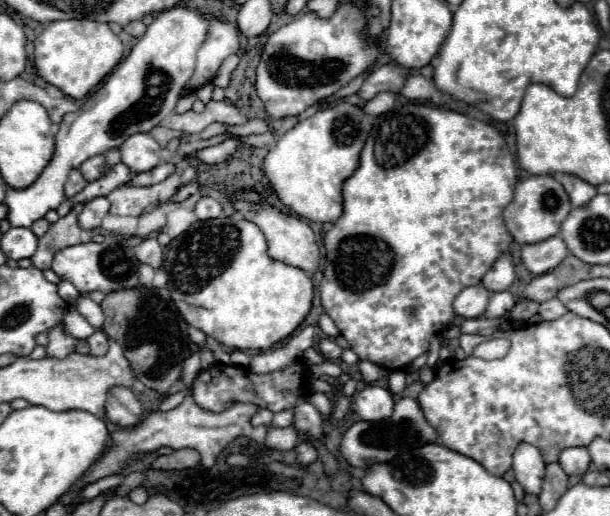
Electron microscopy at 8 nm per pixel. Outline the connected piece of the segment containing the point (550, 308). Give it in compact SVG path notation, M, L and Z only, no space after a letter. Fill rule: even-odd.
M551 298L551 300L543 302L543 304L539 304L539 316L543 320L557 320L565 312L567 312L567 308L557 298Z

